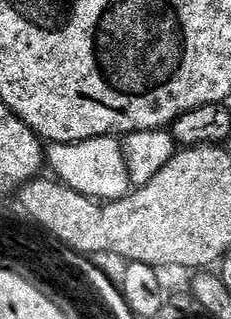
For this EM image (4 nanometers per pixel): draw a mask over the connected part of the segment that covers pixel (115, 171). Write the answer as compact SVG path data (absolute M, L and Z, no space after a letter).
M94 137L71 145L52 142L46 146L43 157L46 166L48 163L57 173L56 178L71 190L101 203L119 203L131 191L121 147L122 142L115 137Z

